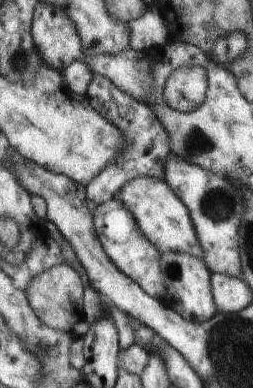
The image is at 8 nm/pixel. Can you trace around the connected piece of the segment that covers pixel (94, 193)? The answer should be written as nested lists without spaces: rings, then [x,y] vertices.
[[[97,74],[91,83],[88,96],[97,110],[112,122],[116,122],[128,134],[126,138],[130,138],[130,150],[126,150],[122,160],[114,162],[98,178],[88,183],[89,204],[96,210],[102,204],[116,199],[116,194],[122,192],[122,188],[128,182],[140,176],[166,179],[166,170],[169,170],[168,164],[174,151],[174,140],[170,138],[166,124],[160,120],[156,110],[150,104],[140,102],[138,98],[124,92],[108,76]]]

